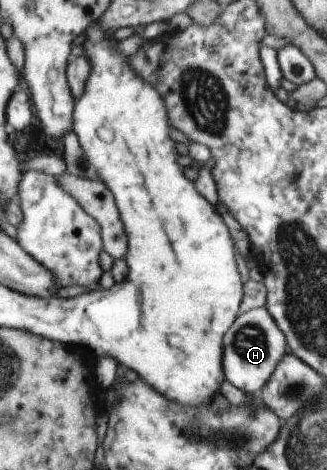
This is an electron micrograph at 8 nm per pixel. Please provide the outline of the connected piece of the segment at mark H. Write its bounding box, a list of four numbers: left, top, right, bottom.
[220,308,286,395]

